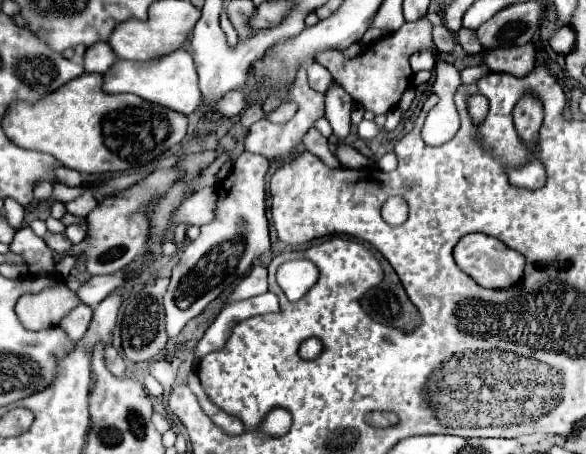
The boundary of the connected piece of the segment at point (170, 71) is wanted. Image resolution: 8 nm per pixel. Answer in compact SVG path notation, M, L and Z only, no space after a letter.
M179 48L163 58L149 60L149 62L129 62L121 60L105 74L105 84L103 90L107 94L121 94L121 92L131 92L137 94L145 100L151 100L155 104L167 106L171 110L179 110L183 114L191 114L199 104L201 104L201 90L197 84L197 72L191 54L185 48Z

